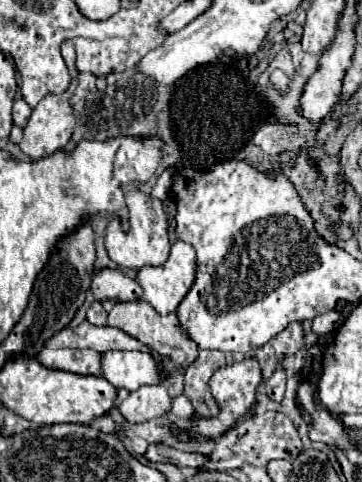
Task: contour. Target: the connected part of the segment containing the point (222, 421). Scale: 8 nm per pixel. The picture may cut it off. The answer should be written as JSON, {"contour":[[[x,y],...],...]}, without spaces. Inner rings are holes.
{"contour":[[[245,358],[245,360],[237,362],[237,364],[219,368],[209,380],[211,394],[215,396],[215,400],[219,402],[219,408],[221,408],[219,416],[217,418],[199,416],[197,420],[191,422],[191,430],[189,432],[197,434],[197,436],[203,436],[203,438],[221,436],[231,424],[235,424],[239,418],[243,418],[245,412],[251,408],[251,404],[255,402],[255,390],[257,390],[259,384],[261,384],[261,372],[259,372],[259,364],[255,362],[255,358]]]}

